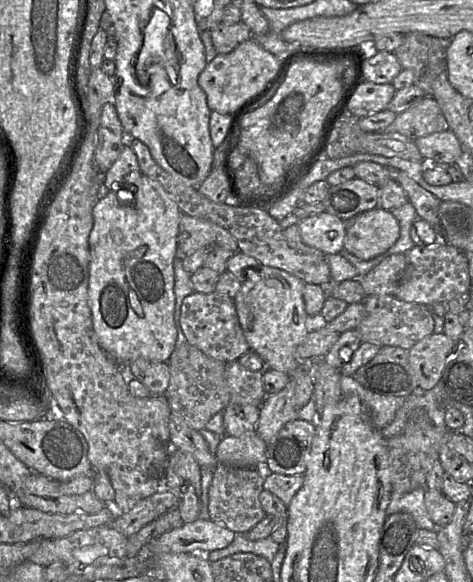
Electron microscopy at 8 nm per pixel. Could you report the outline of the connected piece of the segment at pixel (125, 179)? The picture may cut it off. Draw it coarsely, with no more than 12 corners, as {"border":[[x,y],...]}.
{"border":[[130,145],[104,173],[103,191],[118,191],[122,203],[134,197],[120,190],[138,186],[142,173]]}

